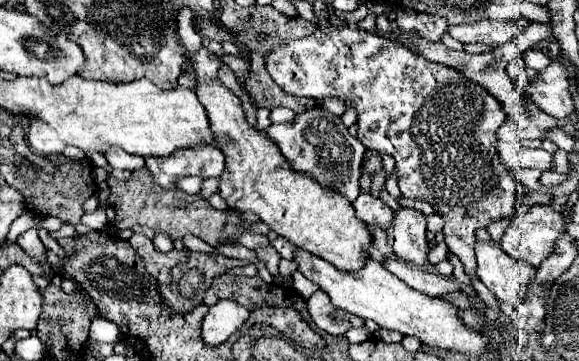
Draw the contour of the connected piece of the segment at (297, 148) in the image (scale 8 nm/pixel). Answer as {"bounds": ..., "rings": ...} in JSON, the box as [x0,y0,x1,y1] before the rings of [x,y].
{"bounds":[268,108,366,204],"rings":[[[312,108],[304,114],[298,114],[288,124],[270,126],[268,134],[270,138],[278,138],[278,148],[290,162],[292,170],[304,172],[320,186],[340,192],[350,204],[356,200],[360,194],[360,166],[366,148],[357,138],[350,136],[341,118],[324,108]]]}

